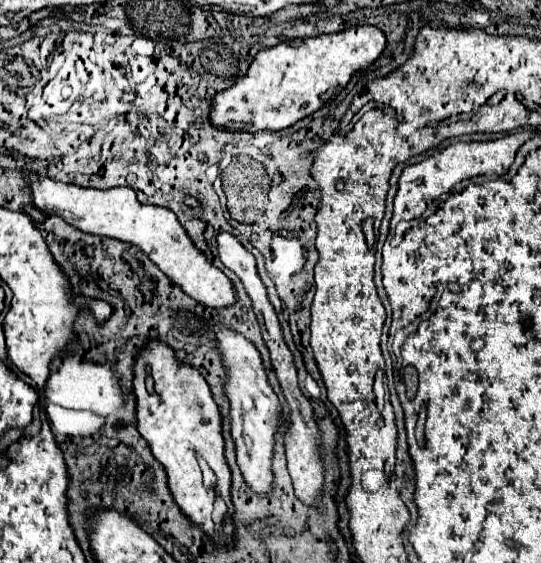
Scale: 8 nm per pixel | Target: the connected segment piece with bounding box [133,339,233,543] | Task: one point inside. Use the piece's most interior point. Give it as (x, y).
(178, 418)

